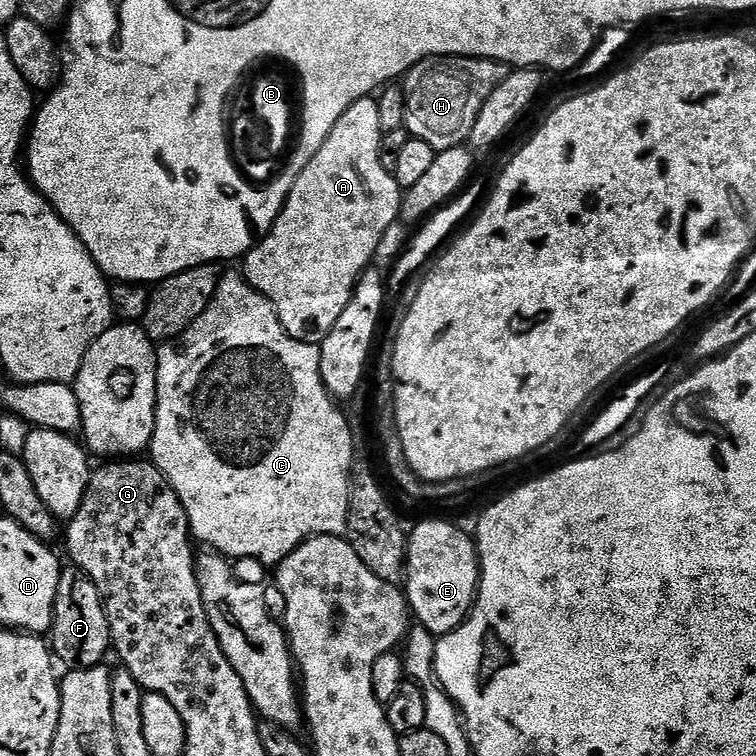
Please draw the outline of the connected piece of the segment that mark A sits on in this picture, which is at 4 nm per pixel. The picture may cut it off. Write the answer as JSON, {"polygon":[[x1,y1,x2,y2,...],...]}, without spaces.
{"polygon":[[365,98,350,105,322,142,322,150,298,174,274,226,243,257,244,279,274,306,289,334,307,344,319,346,334,330,334,322,342,318,360,276,375,261,372,259,384,240,384,231,401,215,402,189,396,177,382,166,381,141,376,102]]}

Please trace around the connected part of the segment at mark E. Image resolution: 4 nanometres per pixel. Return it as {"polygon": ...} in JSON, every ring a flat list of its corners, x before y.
{"polygon":[[424,520,407,533,406,603,415,623,439,638,462,626,480,589,476,541,448,520]]}

